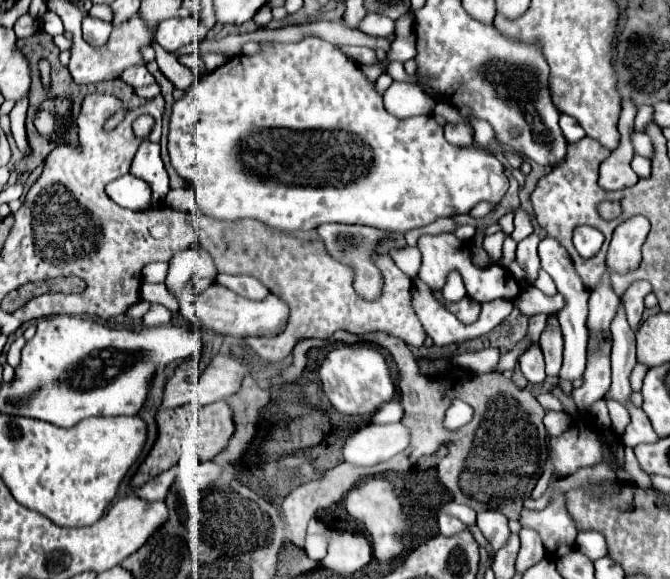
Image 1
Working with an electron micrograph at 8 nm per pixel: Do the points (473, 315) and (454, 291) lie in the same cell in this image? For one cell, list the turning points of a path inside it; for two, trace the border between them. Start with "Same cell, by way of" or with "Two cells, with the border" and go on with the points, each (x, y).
Two cells, with the border (440, 290), (440, 292), (442, 293), (442, 298), (445, 299), (447, 303), (450, 304), (461, 302), (467, 296)

